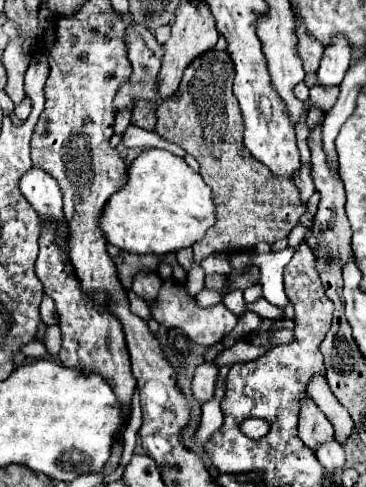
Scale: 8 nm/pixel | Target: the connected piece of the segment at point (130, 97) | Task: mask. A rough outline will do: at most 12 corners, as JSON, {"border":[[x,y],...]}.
{"border":[[147,26],[125,28],[133,74],[113,98],[115,112],[157,94],[165,46]]}

